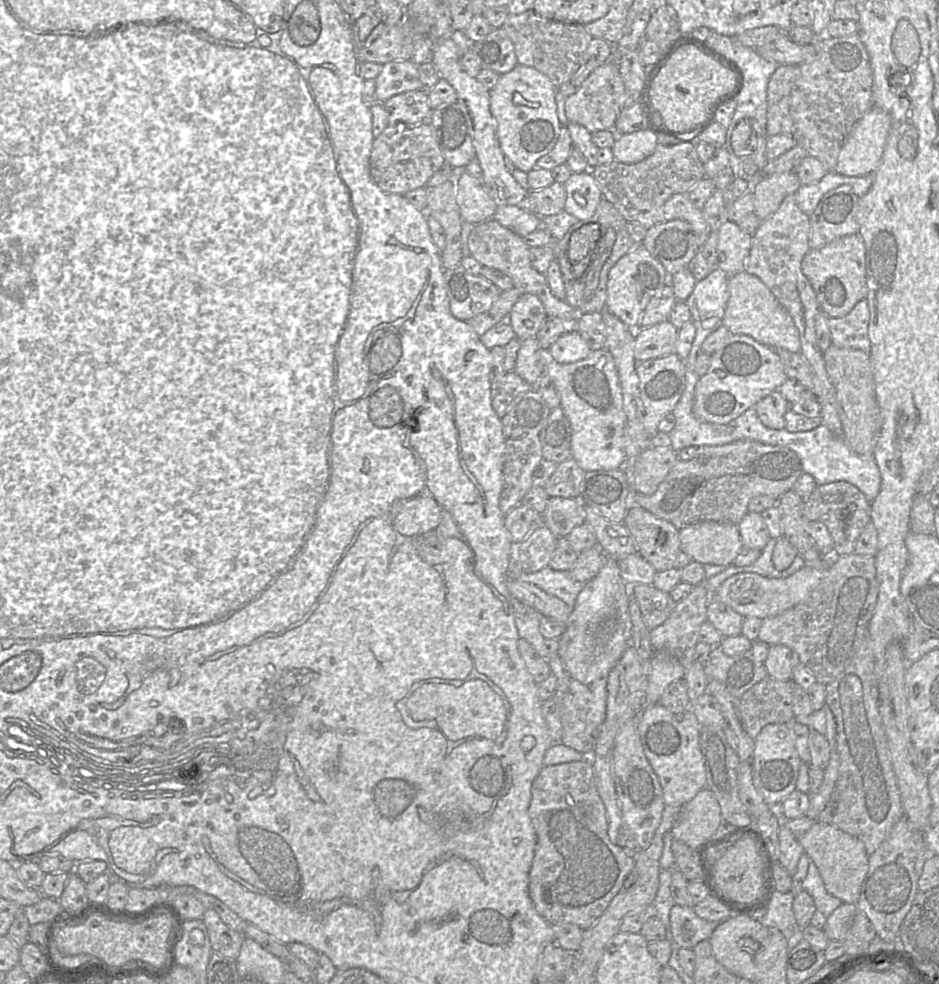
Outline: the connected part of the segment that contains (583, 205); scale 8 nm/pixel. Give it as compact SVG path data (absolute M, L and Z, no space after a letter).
M591 171L572 173L564 186L566 190L564 211L579 220L590 218L603 198Z

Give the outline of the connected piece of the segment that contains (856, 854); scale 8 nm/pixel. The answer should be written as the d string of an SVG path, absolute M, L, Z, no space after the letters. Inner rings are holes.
M815 822L798 840L805 853L818 868L827 892L843 903L857 904L862 884L869 869L869 856L864 843L832 824L820 822Z

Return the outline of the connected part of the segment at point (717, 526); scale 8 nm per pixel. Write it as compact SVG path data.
M703 521L679 530L681 551L702 565L730 566L743 549L737 525Z

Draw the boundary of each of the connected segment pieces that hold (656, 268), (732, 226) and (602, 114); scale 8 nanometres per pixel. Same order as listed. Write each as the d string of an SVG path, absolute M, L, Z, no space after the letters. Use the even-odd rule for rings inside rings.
M642 244L622 256L611 268L607 281L606 309L626 326L636 329L647 304L670 282L670 275Z
M727 220L718 229L717 267L729 276L746 269L746 262L752 247L752 236L739 227L739 225Z
M609 60L596 67L584 80L578 90L565 101L568 122L585 127L590 133L613 130L615 121L625 106L625 86L615 60Z

